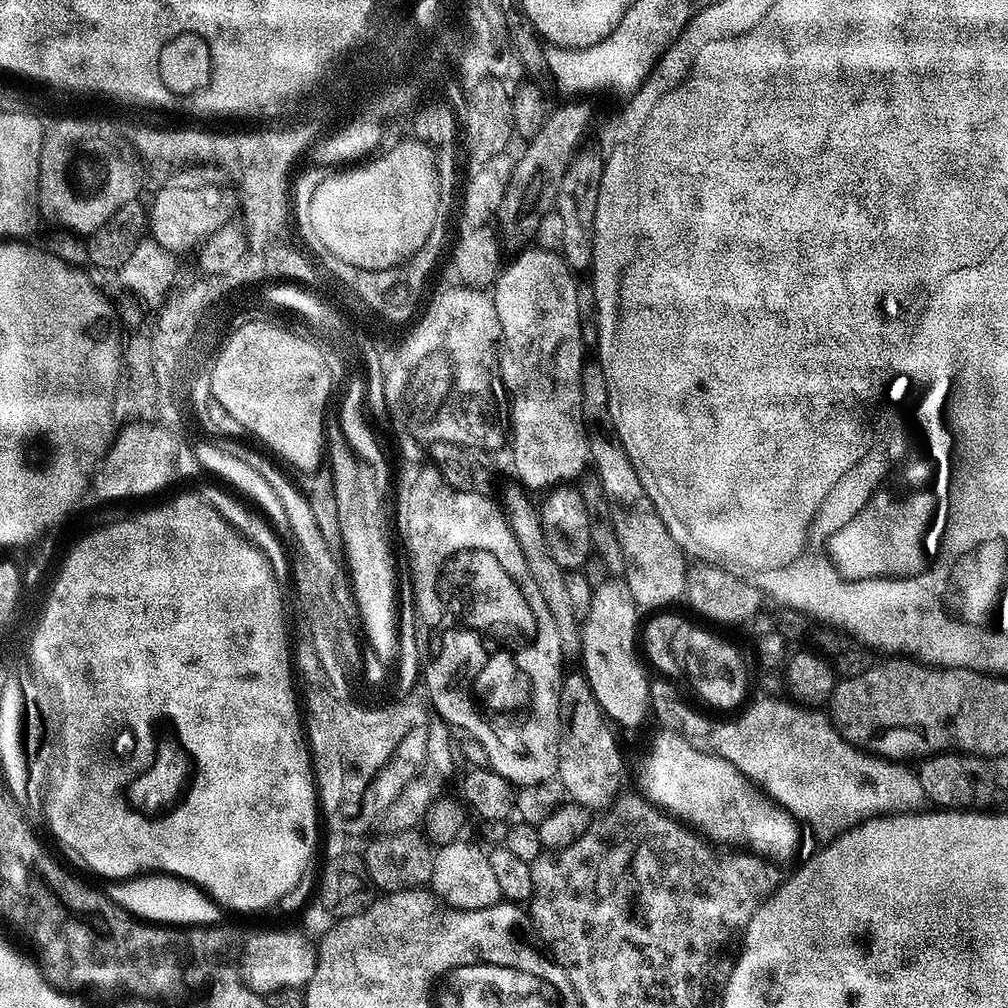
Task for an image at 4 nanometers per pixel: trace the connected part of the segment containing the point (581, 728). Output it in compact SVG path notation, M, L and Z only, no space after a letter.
M583 674L565 675L560 685L560 749L556 770L564 795L571 803L607 810L625 791L624 756L611 727L600 703L592 696L587 678Z

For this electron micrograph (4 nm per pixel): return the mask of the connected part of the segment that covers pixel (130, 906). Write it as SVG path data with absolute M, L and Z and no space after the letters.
M142 874L138 877L115 881L106 890L109 899L115 901L136 919L164 926L208 927L219 923L222 916L221 905L217 904L203 889L191 881L167 874Z

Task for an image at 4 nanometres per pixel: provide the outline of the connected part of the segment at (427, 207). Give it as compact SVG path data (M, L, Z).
M407 138L394 146L392 156L384 160L372 158L348 169L349 172L336 170L333 176L315 185L310 201L310 223L314 226L314 234L328 249L337 251L344 260L353 260L356 266L365 267L366 270L394 268L416 253L434 227L436 211L442 205L437 153L421 140Z

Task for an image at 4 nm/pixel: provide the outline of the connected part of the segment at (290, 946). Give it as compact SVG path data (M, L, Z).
M256 932L244 941L244 953L240 955L239 979L244 987L268 997L274 990L283 988L304 988L314 978L317 945L304 935L296 932Z

